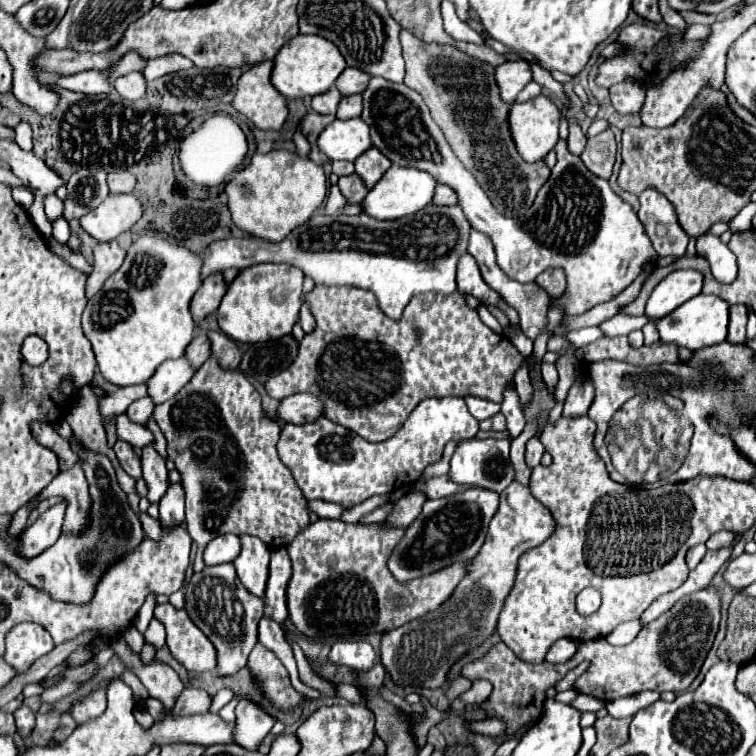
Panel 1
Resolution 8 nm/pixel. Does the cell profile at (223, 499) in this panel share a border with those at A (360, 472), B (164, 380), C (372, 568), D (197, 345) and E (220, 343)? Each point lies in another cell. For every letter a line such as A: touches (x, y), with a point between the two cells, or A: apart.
A: touches (287, 466)
B: touches (178, 391)
C: touches (297, 534)
D: touches (203, 362)
E: touches (221, 364)

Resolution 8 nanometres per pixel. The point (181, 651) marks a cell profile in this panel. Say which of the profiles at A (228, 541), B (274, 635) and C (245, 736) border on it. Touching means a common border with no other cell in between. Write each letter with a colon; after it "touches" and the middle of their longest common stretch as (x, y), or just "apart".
A: apart
B: apart
C: apart

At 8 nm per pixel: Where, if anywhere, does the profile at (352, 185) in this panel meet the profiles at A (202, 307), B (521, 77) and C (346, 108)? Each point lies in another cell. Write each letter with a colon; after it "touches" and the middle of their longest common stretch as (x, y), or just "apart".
A: apart
B: apart
C: apart

